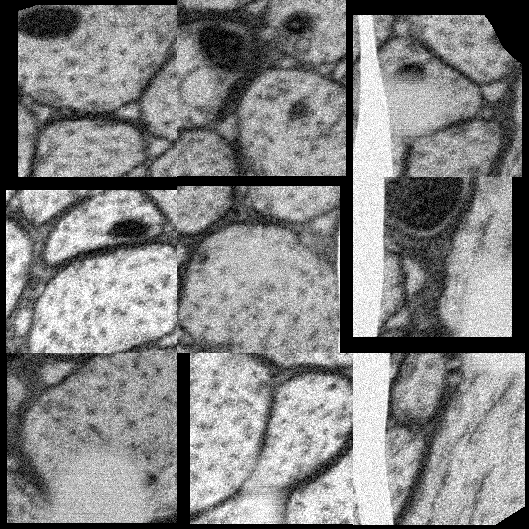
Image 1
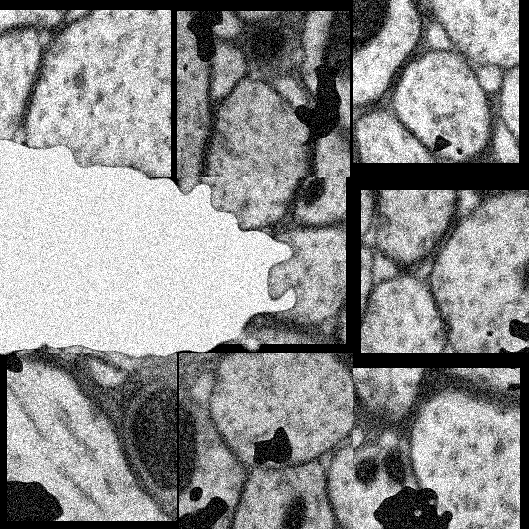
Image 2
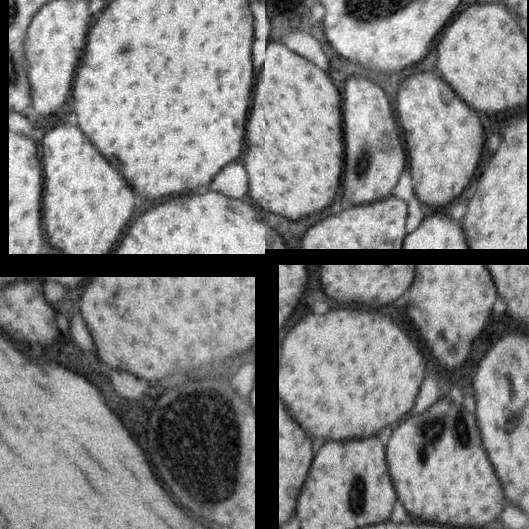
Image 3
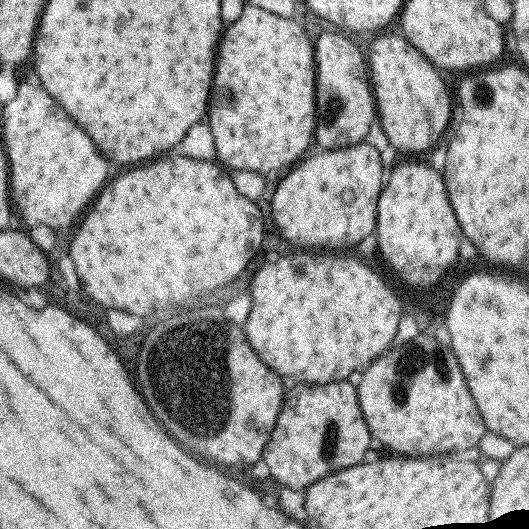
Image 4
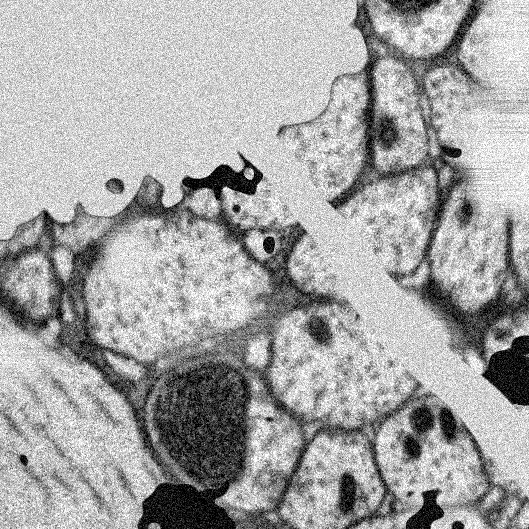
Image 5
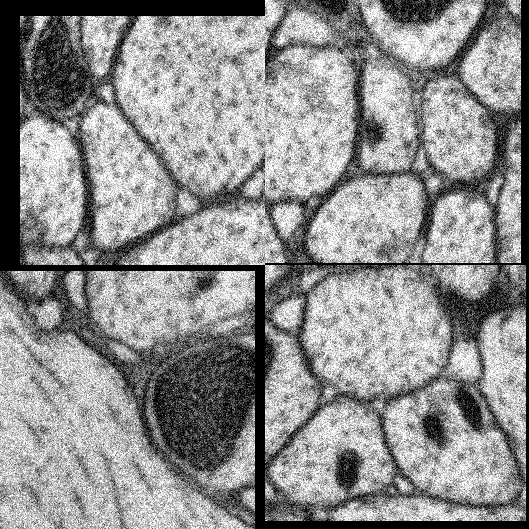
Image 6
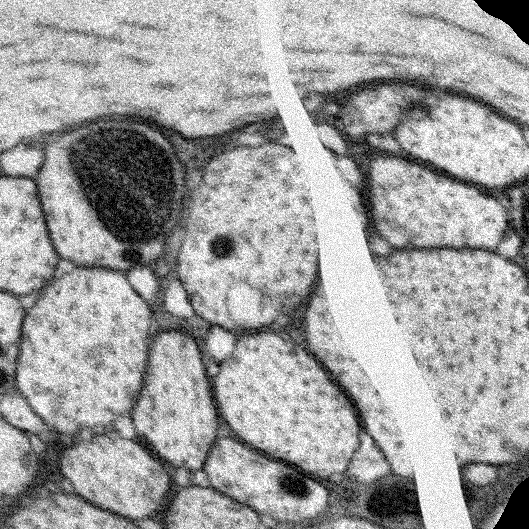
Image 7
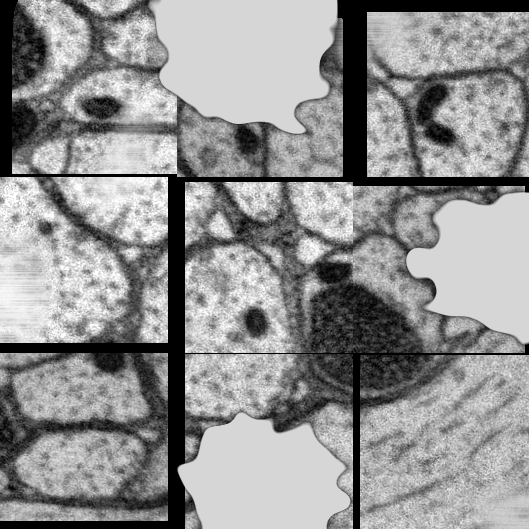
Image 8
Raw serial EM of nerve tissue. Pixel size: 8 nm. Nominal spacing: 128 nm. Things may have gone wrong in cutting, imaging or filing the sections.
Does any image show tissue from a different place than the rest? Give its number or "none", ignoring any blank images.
none

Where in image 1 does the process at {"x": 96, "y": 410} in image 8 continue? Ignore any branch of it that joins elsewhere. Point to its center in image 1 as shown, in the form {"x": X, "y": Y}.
{"x": 312, "y": 414}

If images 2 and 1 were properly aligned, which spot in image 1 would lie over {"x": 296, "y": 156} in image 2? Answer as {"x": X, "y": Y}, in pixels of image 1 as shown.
{"x": 70, "y": 280}

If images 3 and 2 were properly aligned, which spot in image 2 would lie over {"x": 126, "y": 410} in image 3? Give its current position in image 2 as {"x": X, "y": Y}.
{"x": 106, "y": 390}

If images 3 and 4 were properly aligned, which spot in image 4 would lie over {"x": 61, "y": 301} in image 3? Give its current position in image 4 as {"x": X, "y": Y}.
{"x": 54, "y": 258}

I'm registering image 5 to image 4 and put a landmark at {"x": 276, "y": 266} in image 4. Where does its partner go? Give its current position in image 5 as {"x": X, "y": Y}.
{"x": 287, "y": 327}

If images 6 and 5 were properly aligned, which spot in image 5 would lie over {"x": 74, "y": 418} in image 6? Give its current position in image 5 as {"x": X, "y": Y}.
{"x": 69, "y": 419}

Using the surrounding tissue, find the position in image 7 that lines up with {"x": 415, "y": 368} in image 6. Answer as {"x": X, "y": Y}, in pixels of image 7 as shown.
{"x": 31, "y": 344}

